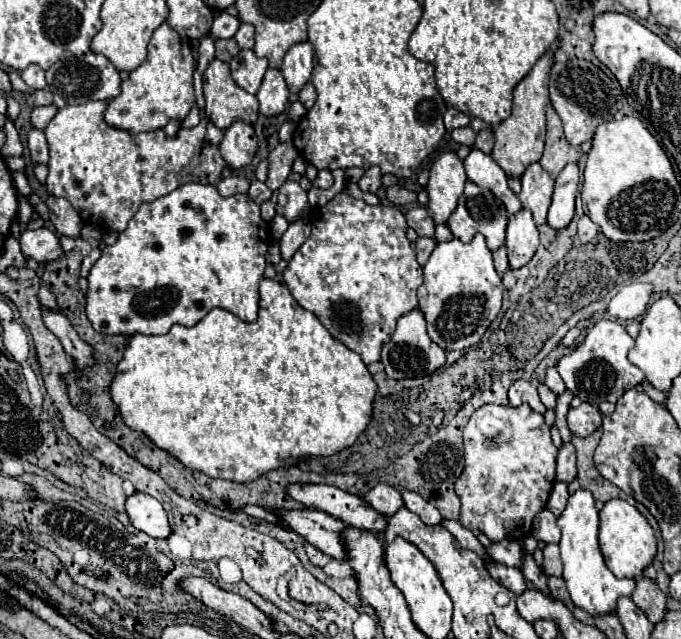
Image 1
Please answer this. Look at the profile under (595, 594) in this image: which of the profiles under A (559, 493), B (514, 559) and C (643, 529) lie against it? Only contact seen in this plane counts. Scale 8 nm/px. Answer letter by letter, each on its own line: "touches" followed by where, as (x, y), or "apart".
A: touches (565, 507)
B: apart
C: touches (603, 557)

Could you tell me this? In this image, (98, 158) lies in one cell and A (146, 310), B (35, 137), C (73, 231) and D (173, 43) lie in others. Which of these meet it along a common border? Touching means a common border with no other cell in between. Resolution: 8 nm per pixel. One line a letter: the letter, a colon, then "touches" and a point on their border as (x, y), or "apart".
A: touches (162, 196)
B: touches (47, 147)
C: touches (70, 205)
D: touches (124, 129)

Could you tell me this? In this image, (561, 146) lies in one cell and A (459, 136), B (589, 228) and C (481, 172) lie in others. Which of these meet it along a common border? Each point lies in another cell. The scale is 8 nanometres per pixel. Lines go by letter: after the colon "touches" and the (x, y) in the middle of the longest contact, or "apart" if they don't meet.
A: apart
B: apart
C: apart

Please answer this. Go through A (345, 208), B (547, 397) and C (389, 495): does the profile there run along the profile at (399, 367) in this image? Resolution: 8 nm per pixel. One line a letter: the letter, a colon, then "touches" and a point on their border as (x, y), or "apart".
A: touches (394, 331)
B: apart
C: apart

